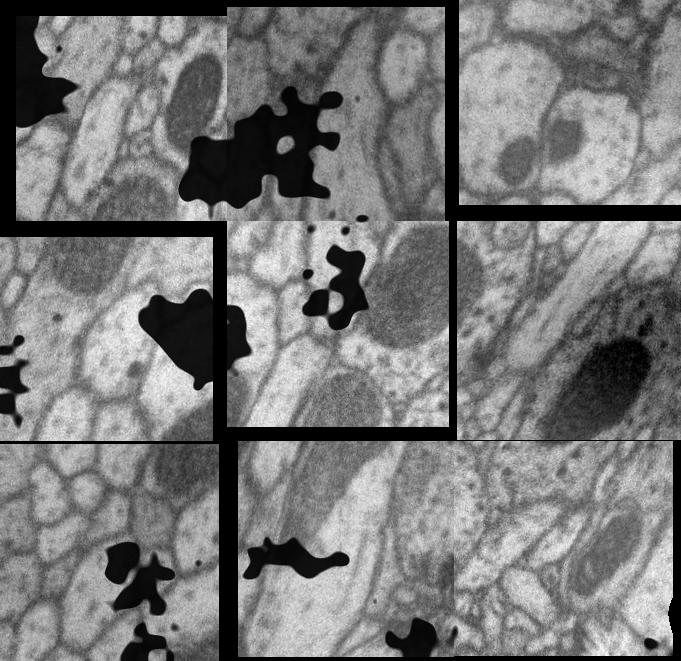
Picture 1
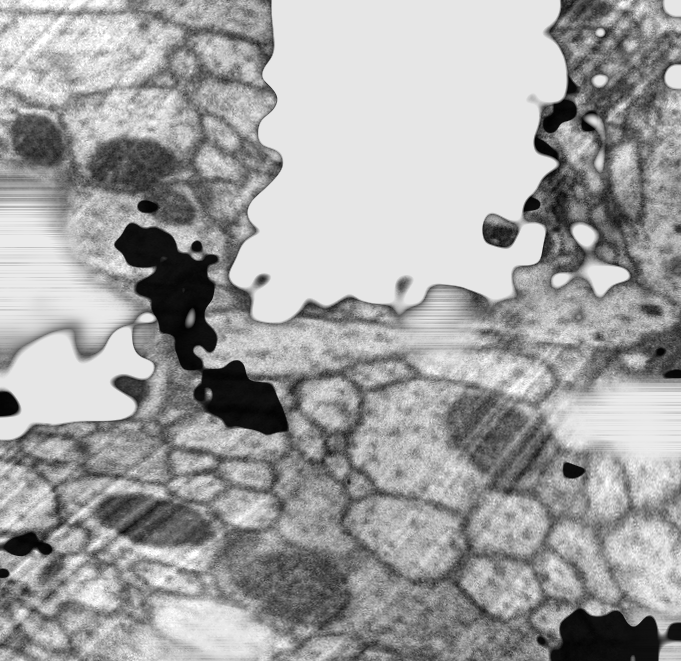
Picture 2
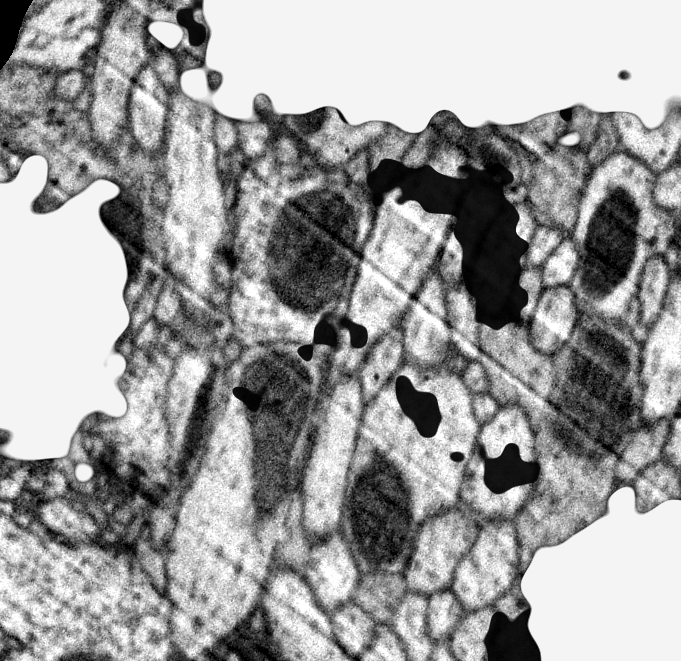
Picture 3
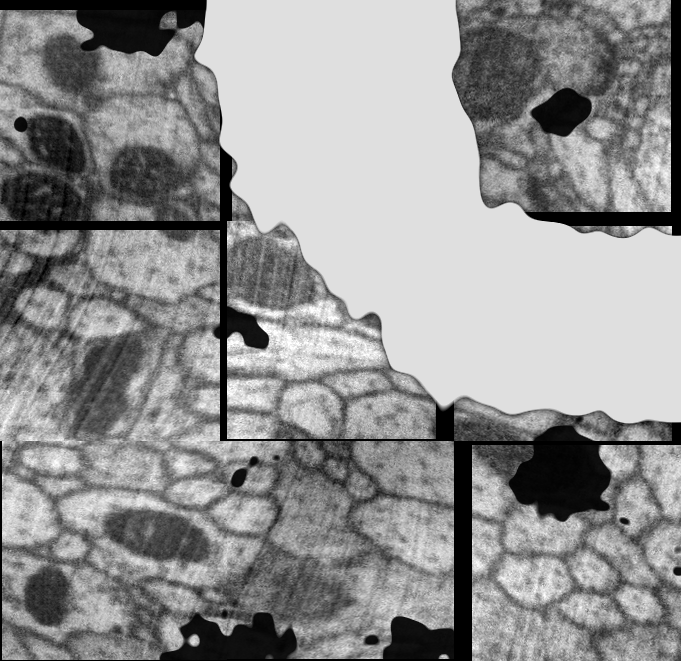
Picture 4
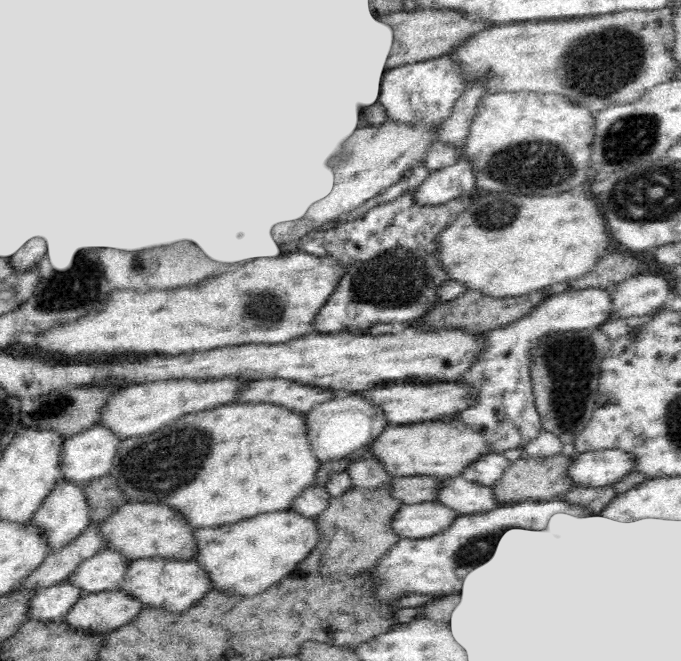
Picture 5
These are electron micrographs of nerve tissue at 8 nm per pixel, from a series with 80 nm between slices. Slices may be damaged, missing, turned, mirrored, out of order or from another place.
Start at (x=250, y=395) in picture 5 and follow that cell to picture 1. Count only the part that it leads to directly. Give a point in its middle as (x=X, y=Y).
(x=295, y=317)

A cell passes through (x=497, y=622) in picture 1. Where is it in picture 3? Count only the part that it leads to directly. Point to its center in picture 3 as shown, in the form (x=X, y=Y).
(x=8, y=488)

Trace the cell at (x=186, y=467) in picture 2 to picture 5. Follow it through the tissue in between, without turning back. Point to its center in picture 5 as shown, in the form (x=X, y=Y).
(x=487, y=472)

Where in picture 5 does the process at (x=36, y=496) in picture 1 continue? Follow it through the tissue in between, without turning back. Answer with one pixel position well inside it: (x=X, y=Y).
(x=101, y=612)

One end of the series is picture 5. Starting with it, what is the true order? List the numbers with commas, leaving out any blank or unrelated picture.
5, 4, 2, 3, 1

